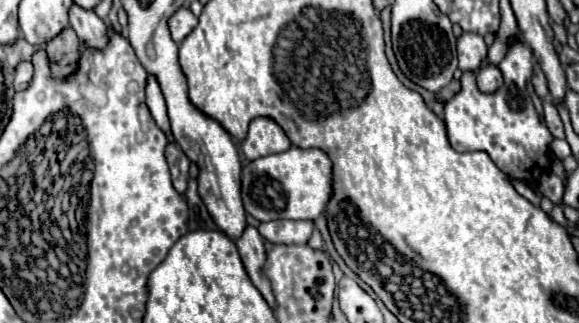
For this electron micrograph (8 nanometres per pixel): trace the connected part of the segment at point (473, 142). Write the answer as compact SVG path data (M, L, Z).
M518 42L514 44L506 58L500 62L500 70L504 76L508 76L506 84L492 92L484 94L476 86L474 74L462 74L460 78L460 92L454 94L452 100L444 104L444 124L448 130L450 146L456 152L486 152L492 162L510 178L528 180L530 184L536 184L536 180L542 178L544 172L550 170L550 154L548 148L552 144L552 134L548 134L548 128L540 120L540 114L536 112L530 94L526 92L528 80L532 76L532 52L526 44Z

